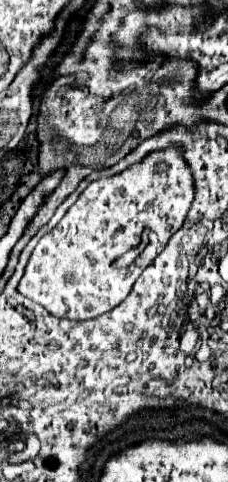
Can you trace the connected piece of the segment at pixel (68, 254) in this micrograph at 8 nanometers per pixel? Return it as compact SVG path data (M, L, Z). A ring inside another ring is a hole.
M180 148L150 152L126 170L90 182L60 224L34 248L18 284L20 294L58 318L88 320L110 312L128 296L136 278L164 250L170 236L180 230L194 202L194 190L194 176ZM158 160L168 160L170 172L158 174L154 170ZM144 226L150 228L150 242L142 254L132 266L112 266L120 254L140 242Z

